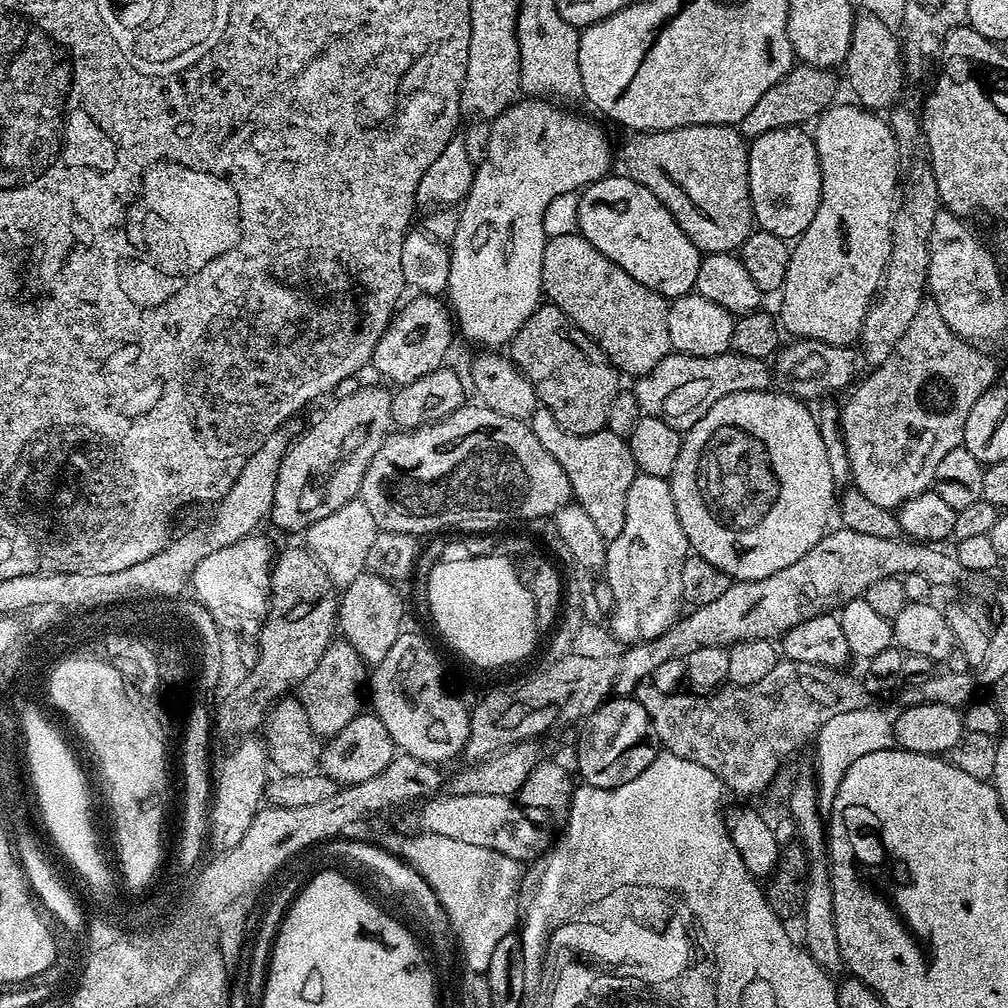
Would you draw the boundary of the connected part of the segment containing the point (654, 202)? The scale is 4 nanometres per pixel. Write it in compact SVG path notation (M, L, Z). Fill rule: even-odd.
M627 174L619 175L603 176L579 193L576 219L579 235L585 236L593 246L602 250L610 262L622 266L630 278L638 278L642 286L650 286L650 290L658 295L665 298L688 295L696 286L698 266L702 259L700 249L694 246L694 242L690 242L690 238L686 238L678 222L674 222L670 210L666 210L666 206L662 206L662 202L658 202L658 198L654 198L646 186L634 182Z

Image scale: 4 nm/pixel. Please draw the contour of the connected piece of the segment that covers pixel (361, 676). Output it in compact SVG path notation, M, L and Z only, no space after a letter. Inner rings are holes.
M338 638L328 645L319 664L298 686L298 697L315 737L328 740L340 733L347 722L361 713L362 684L367 681L368 666L356 650L343 638Z

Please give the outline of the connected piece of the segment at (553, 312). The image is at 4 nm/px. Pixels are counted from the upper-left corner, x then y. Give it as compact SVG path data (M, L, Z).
M550 302L541 303L540 307L534 310L534 314L526 318L522 330L518 330L518 334L514 334L512 339L510 359L534 386L537 401L546 410L550 410L550 414L554 414L558 426L579 436L607 429L606 414L610 414L610 402L614 402L614 398L622 391L621 373L616 371L616 367L609 362L602 349L582 330L578 330L574 322L570 322L566 314L562 314L562 310L558 310L558 306Z

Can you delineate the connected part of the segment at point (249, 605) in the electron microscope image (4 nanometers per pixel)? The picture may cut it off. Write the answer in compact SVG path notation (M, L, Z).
M253 534L208 554L195 568L190 586L197 602L213 616L221 631L254 636L268 616L271 565L267 542L260 534Z

